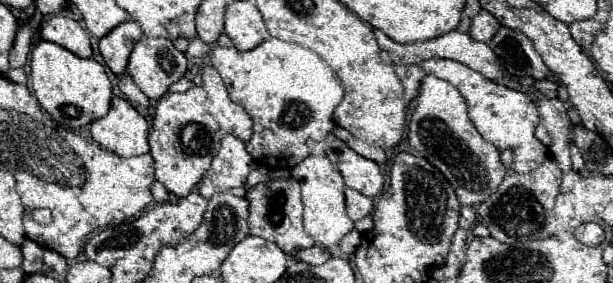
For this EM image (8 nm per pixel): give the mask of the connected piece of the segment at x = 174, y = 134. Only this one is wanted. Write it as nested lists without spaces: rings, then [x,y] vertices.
[[[192,85],[184,93],[166,93],[156,105],[156,117],[150,129],[150,153],[156,163],[156,179],[172,193],[186,195],[210,169],[212,157],[218,153],[218,143],[224,135],[214,115],[204,107],[206,91],[200,85]]]

